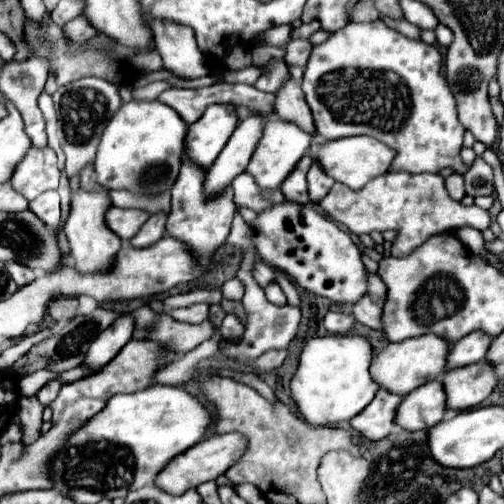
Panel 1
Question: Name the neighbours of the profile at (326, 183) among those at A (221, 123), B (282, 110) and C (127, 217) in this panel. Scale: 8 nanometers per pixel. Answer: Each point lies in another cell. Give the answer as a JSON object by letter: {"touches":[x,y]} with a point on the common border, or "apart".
{"A":"apart","B":"apart","C":"apart"}

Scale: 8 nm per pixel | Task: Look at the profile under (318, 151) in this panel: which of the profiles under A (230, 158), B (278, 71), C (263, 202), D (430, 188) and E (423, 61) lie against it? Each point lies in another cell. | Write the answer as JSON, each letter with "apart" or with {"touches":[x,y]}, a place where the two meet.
{"A":"apart","B":"apart","C":"apart","D":{"touches":[364,185]},"E":{"touches":[375,139]}}

